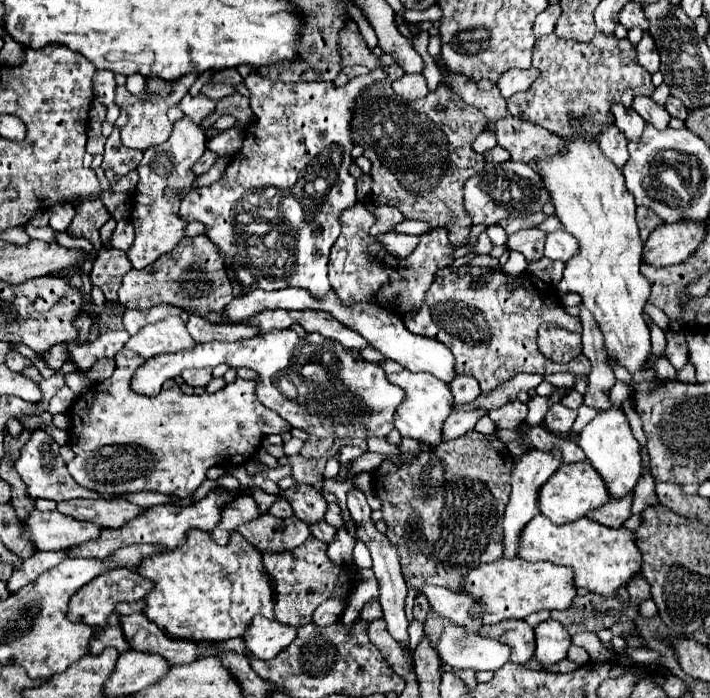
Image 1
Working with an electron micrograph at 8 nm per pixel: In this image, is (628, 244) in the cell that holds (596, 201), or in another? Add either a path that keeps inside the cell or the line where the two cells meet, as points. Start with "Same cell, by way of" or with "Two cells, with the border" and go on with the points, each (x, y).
Same cell, by way of (612, 241)

